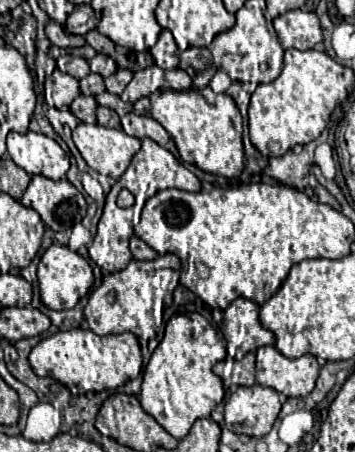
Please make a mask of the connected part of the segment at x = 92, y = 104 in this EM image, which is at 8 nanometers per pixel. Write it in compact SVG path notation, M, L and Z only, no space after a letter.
M80 94L80 96L72 102L72 106L70 106L72 114L74 114L78 120L86 122L86 124L94 124L94 122L96 122L96 108L98 108L96 98L94 98L94 96L84 96L84 94Z

